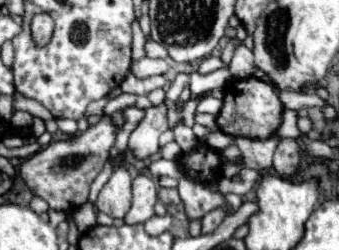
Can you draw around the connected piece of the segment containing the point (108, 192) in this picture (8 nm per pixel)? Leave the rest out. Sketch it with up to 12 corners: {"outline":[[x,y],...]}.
{"outline":[[117,167],[95,207],[123,219],[131,207],[131,175]]}

